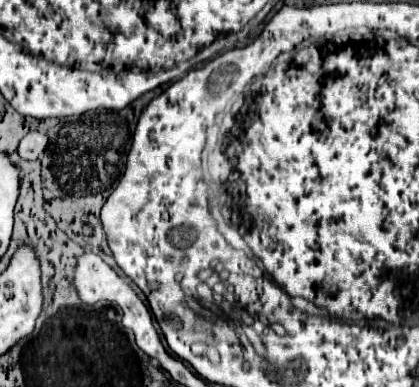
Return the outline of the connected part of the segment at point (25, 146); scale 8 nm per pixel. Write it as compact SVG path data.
M30 131L18 145L16 153L20 159L26 159L26 161L34 161L40 157L40 153L44 153L48 145L48 139L44 133L38 133L38 131Z

